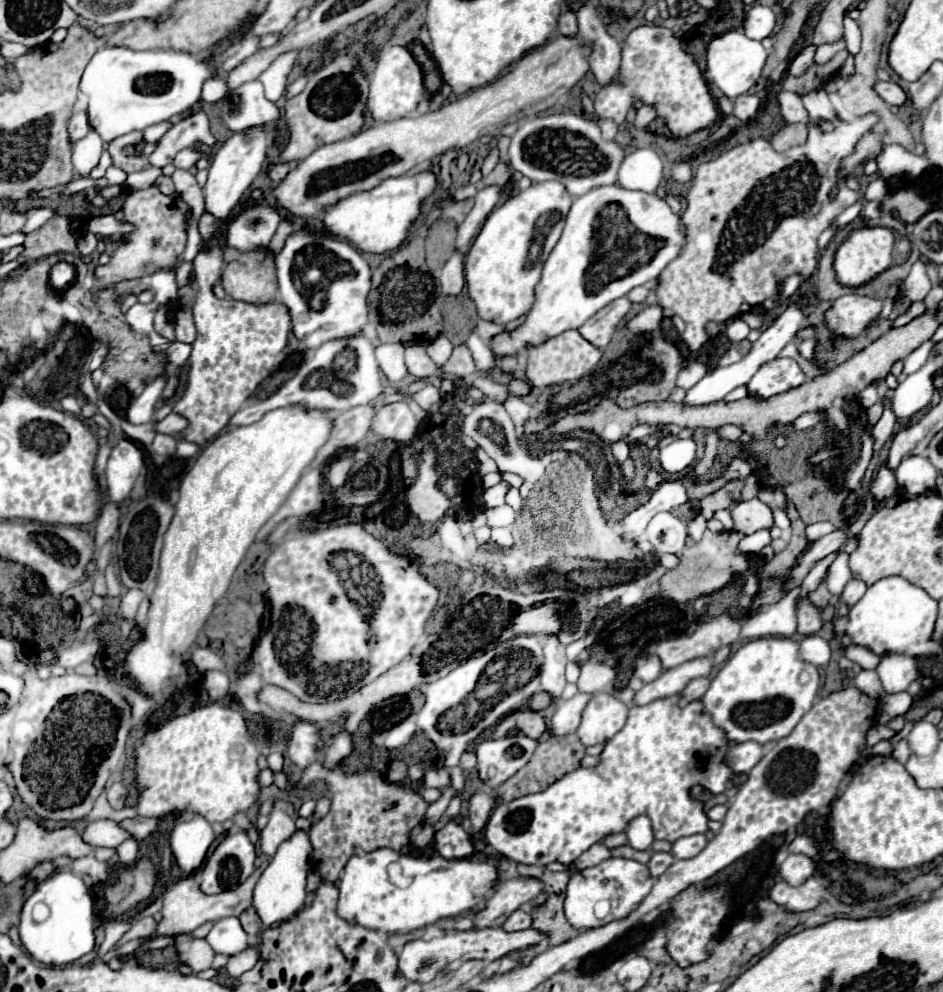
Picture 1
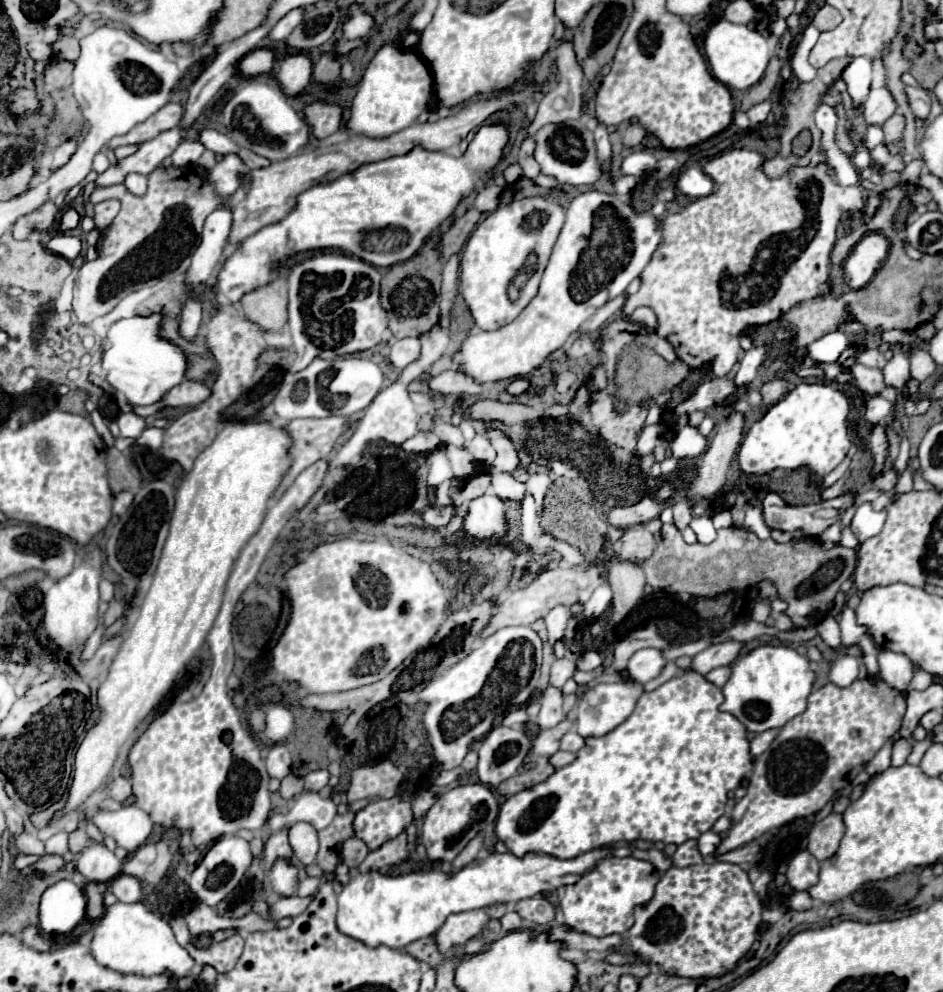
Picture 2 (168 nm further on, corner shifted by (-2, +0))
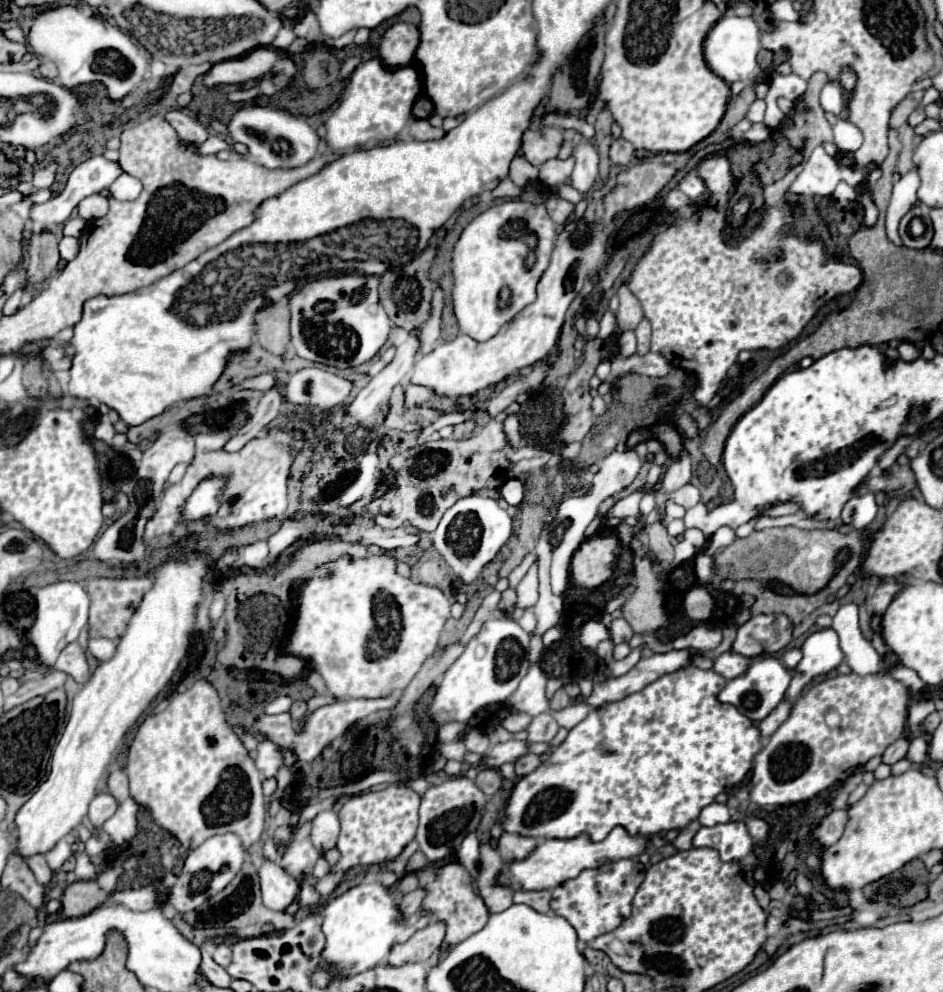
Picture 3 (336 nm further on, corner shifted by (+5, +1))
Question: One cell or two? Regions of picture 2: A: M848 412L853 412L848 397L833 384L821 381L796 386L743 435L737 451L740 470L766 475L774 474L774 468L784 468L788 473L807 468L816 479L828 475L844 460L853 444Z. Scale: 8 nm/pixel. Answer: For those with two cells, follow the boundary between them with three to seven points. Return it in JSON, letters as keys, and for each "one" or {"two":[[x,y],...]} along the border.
{"A":"one"}

